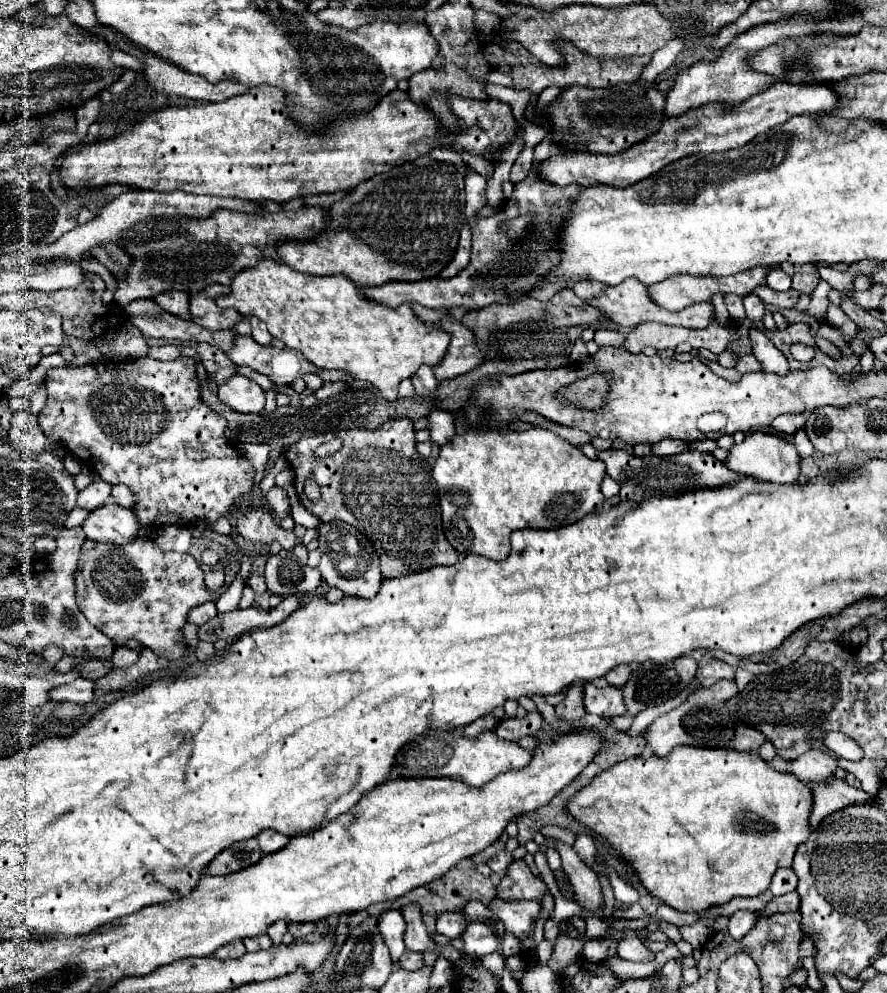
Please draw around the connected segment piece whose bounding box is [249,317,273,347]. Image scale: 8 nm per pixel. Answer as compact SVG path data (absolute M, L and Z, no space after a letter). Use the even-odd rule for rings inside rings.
M249 317L249 321L251 321L251 327L253 327L253 339L259 343L259 345L265 345L265 347L269 347L271 345L271 333L267 331L267 327L265 327L265 323L263 321L259 321L257 317Z

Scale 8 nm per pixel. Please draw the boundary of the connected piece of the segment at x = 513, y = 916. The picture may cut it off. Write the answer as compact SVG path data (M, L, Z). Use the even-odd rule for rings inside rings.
M493 899L489 909L503 921L505 929L511 931L523 945L521 957L535 955L533 943L533 923L539 917L541 905L537 901L503 901Z

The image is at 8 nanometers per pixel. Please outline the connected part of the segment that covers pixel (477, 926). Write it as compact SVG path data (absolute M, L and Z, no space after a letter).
M469 923L461 937L465 941L465 951L471 957L483 957L499 951L499 937L487 923Z

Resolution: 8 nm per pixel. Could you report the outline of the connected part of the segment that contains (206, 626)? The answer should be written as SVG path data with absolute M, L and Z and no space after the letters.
M285 597L279 607L263 611L257 607L237 609L231 613L219 613L199 627L199 639L215 643L217 639L235 639L245 631L253 631L259 627L279 625L285 617L289 617L299 607L297 597Z

